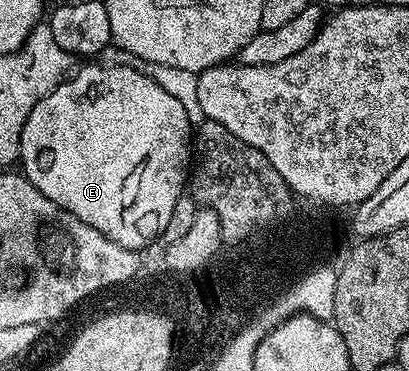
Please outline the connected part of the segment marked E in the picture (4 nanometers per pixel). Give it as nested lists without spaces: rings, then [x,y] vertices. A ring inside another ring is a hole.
[[[99,61],[88,62],[91,63],[88,67],[64,78],[33,105],[33,113],[29,113],[21,135],[19,163],[22,174],[47,198],[48,204],[81,217],[85,225],[93,225],[109,241],[142,252],[143,247],[162,236],[177,199],[188,186],[193,120],[185,113],[181,101],[168,97],[146,70],[95,62]]]

